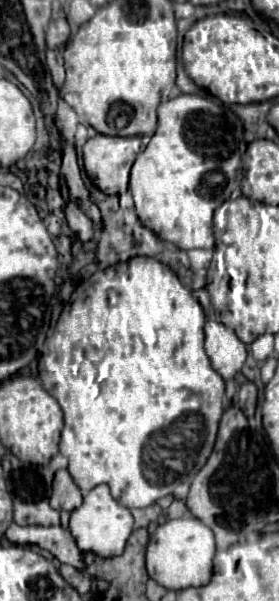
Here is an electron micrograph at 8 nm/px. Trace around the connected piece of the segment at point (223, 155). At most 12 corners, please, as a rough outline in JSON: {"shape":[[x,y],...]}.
{"shape":[[180,94],[136,156],[140,222],[182,250],[214,248],[238,190],[242,126]]}

